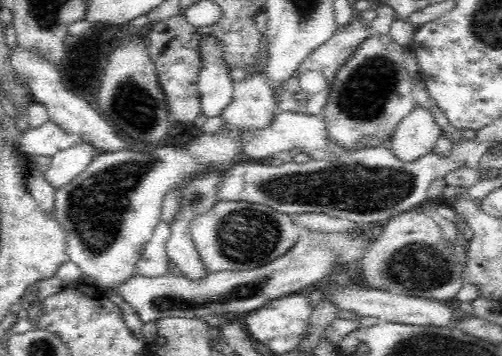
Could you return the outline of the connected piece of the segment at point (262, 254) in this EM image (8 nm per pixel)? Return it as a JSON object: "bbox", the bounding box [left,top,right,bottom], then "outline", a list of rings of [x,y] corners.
{"bbox":[190,201,304,273],"outline":[[[219,201],[190,224],[197,255],[210,273],[253,269],[275,261],[299,241],[304,231],[292,223],[289,215],[264,204],[243,201]]]}

